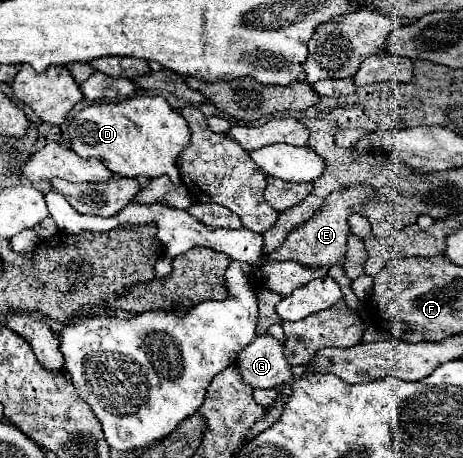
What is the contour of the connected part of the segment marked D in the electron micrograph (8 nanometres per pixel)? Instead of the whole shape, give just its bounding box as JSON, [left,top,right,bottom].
[69,95,189,185]

